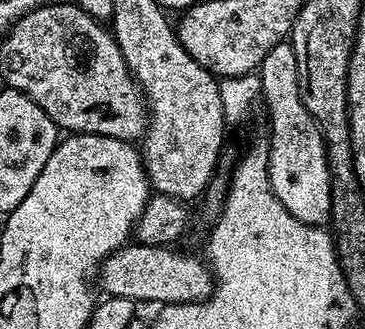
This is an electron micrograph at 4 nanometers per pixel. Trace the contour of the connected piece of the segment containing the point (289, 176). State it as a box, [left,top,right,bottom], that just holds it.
[259,41,331,226]

